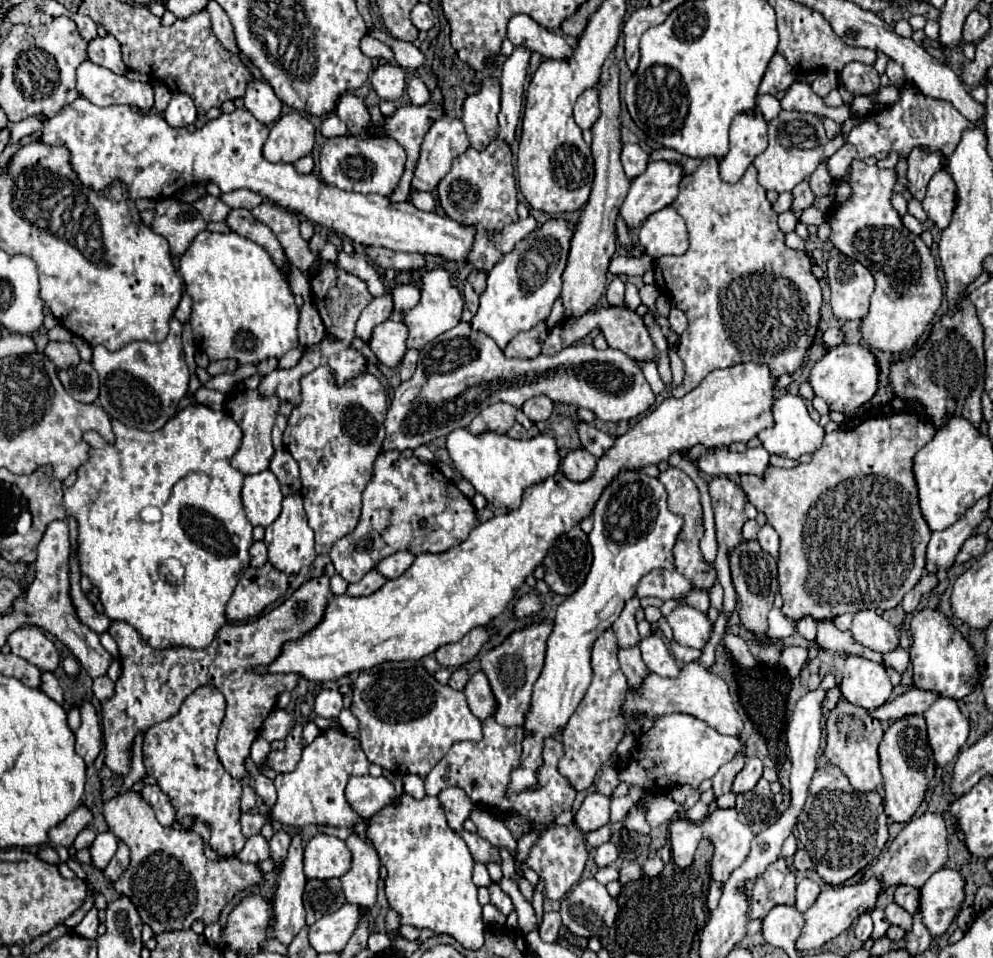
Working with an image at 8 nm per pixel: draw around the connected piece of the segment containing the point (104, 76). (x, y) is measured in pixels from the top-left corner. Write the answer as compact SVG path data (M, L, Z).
M90 60L82 62L78 68L76 90L98 106L124 104L142 112L150 112L150 108L154 106L150 84L132 82L126 76L118 76Z

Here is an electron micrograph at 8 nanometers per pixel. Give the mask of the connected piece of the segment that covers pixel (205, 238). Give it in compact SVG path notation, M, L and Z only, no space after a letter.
M200 232L190 248L180 258L180 274L186 284L186 292L192 296L192 336L194 342L208 354L210 362L232 358L238 364L260 364L268 358L282 358L288 350L300 346L298 344L298 306L294 302L294 294L290 290L288 280L274 264L272 256L252 240L228 232L228 234L214 234L214 232Z

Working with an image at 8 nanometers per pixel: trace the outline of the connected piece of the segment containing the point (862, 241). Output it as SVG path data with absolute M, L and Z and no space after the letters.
M844 144L830 160L828 172L832 178L842 178L846 168L852 164L852 174L848 184L854 196L840 208L832 208L828 222L832 226L830 242L846 256L864 264L876 280L876 290L868 314L862 318L862 338L872 346L888 354L900 354L912 350L928 324L932 322L936 310L942 304L942 284L936 272L936 260L924 240L912 234L900 220L900 214L892 208L890 196L896 186L894 170L880 170L878 166L868 168L864 162L856 160L852 146Z

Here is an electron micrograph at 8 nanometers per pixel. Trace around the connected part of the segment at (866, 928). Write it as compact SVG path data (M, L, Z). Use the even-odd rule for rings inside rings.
M868 912L862 914L862 916L856 920L854 932L856 932L856 938L862 940L862 942L866 942L866 940L870 938L870 934L872 934L872 918L870 918Z

